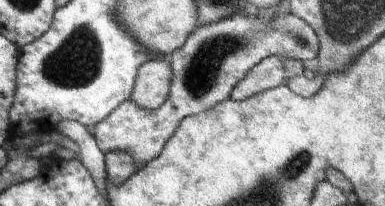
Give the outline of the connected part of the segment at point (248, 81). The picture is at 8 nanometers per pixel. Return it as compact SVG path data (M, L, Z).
M270 56L263 62L256 64L244 80L240 80L232 93L230 99L241 102L250 98L253 94L264 92L272 88L277 88L286 83L287 77L284 71L284 59L280 56Z

